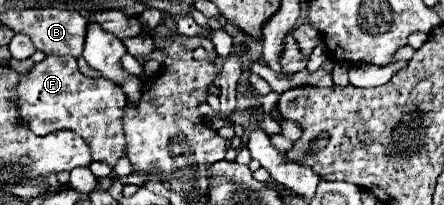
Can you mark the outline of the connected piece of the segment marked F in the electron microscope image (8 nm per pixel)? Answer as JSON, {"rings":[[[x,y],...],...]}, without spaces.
{"rings":[[[46,57],[26,73],[20,73],[16,85],[18,111],[22,123],[36,135],[46,135],[58,129],[70,129],[78,133],[90,147],[92,159],[108,163],[110,167],[124,155],[124,109],[126,95],[110,79],[90,79],[78,71],[72,57]]]}

